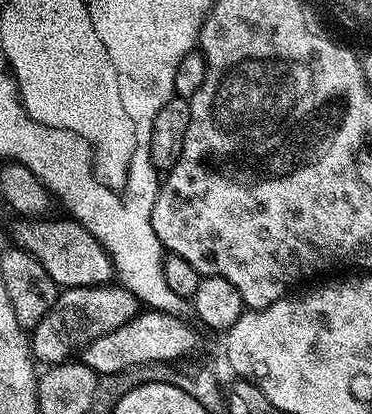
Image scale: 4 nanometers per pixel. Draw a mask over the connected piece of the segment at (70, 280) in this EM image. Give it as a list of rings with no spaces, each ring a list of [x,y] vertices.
[[[32,218],[20,228],[17,243],[32,256],[42,262],[42,270],[54,278],[61,289],[65,288],[98,288],[109,283],[114,276],[112,258],[107,250],[90,234],[71,218],[52,220]]]

